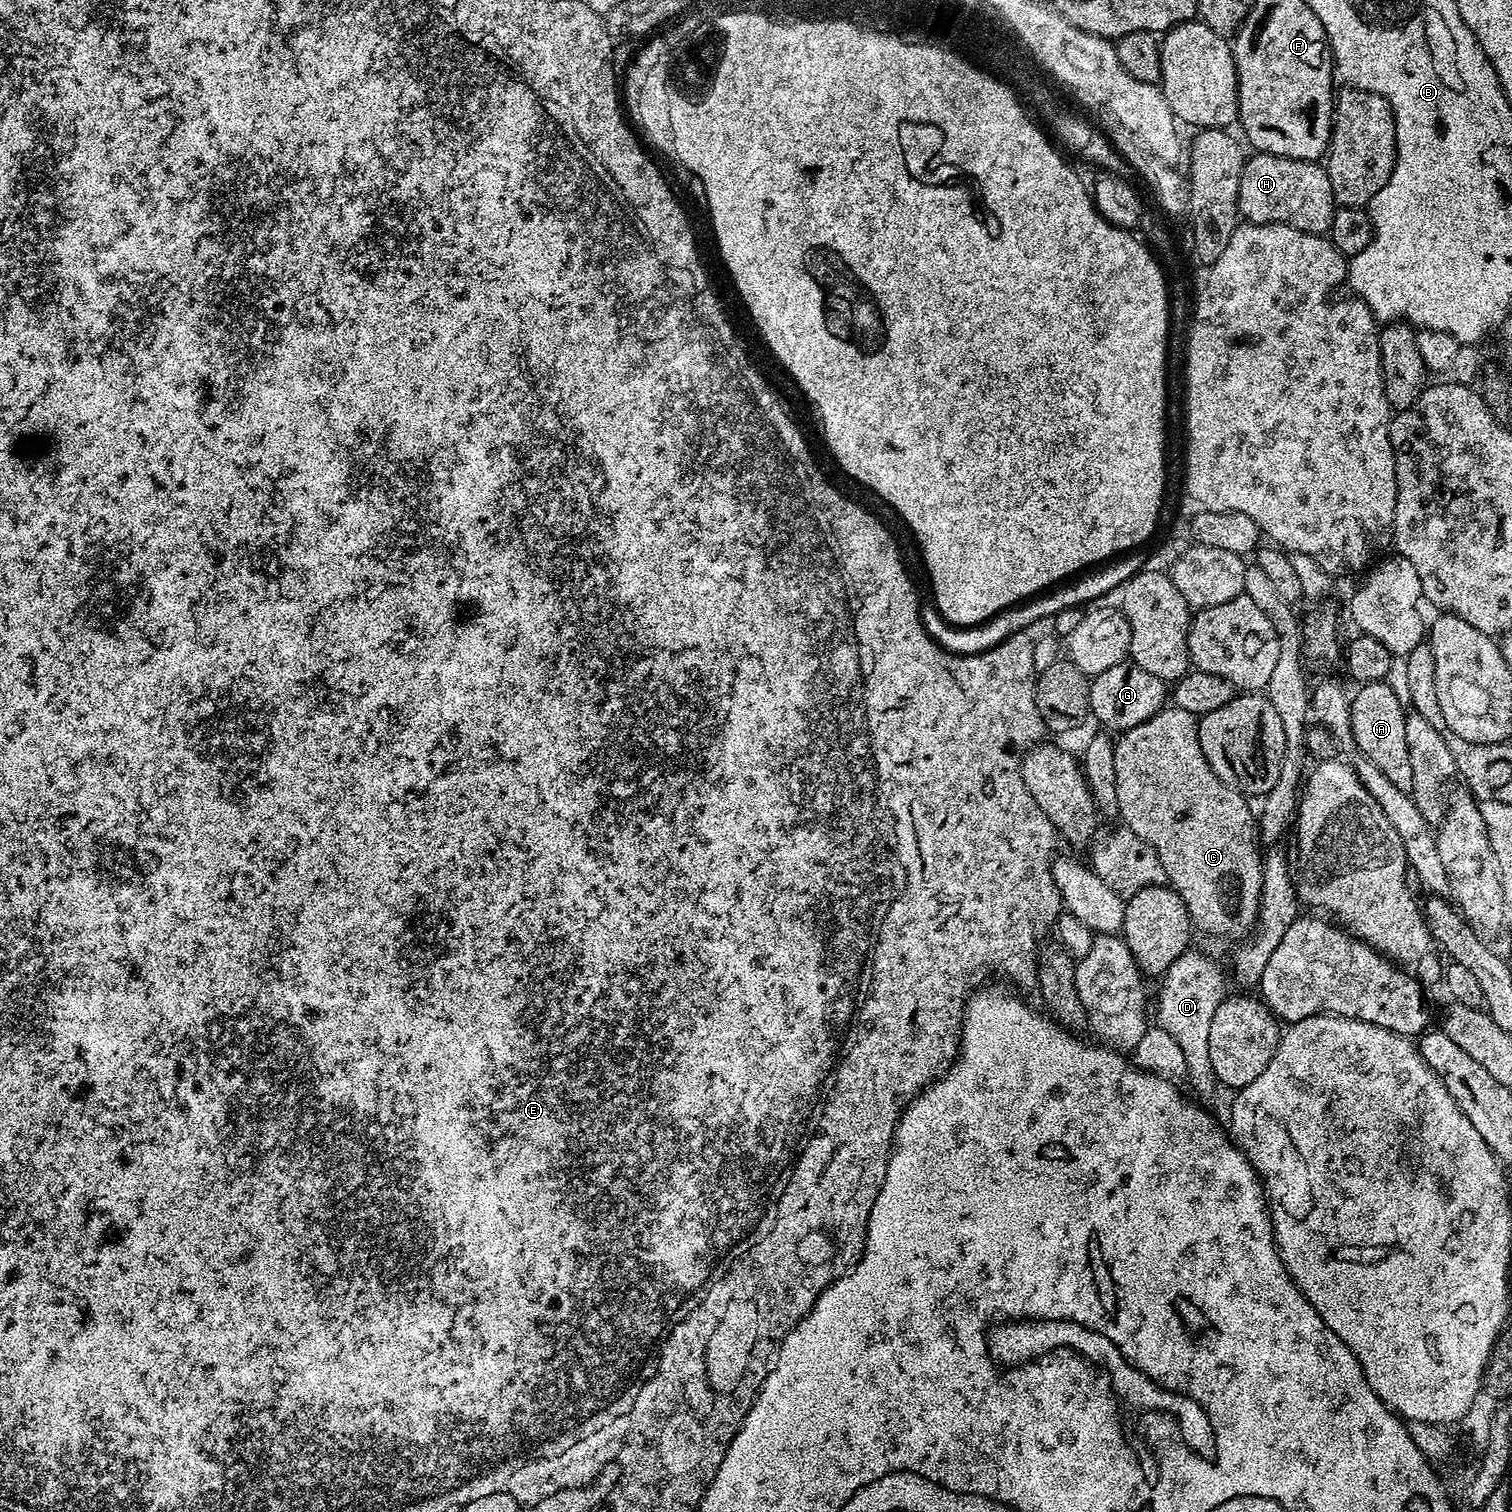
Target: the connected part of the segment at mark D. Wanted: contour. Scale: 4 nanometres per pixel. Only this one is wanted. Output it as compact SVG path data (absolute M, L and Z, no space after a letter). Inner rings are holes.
M1189 950L1181 954L1180 957L1177 958L1176 961L1171 964L1169 968L1164 971L1164 975L1162 979L1159 981L1160 984L1160 997L1156 1000L1156 1020L1155 1023L1158 1025L1159 1028L1164 1030L1166 1033L1170 1034L1171 1038L1174 1038L1175 1042L1178 1042L1179 1049L1182 1050L1182 1054L1185 1055L1185 1062L1186 1062L1186 1083L1188 1082L1189 1086L1193 1088L1194 1091L1197 1092L1195 1095L1199 1097L1201 1101L1208 1102L1208 1099L1211 1098L1212 1095L1215 1094L1216 1090L1218 1091L1218 1083L1215 1078L1214 1070L1211 1069L1210 1064L1210 1053L1209 1053L1209 1031L1210 1031L1210 1022L1213 1021L1215 1008L1218 1007L1220 1003L1225 1000L1226 991L1224 991L1224 976L1226 980L1226 972L1219 968L1218 965L1215 964L1214 961L1211 960L1208 956L1203 956L1200 952L1195 952L1195 950Z

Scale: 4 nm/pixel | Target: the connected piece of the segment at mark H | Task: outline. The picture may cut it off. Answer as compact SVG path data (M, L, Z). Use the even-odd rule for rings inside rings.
M1256 152L1249 155L1241 172L1237 206L1250 224L1289 224L1303 232L1324 234L1331 229L1338 207L1328 169L1314 160L1295 160Z

